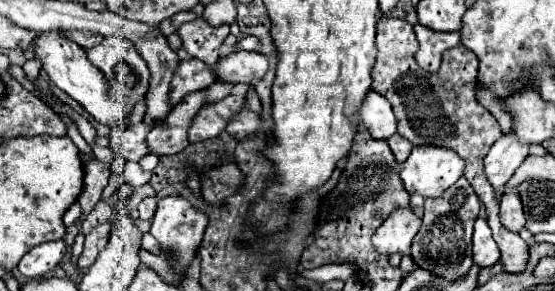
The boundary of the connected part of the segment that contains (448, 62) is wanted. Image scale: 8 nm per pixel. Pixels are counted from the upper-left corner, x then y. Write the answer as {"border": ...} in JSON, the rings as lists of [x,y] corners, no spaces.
{"border":[[[394,17],[378,19],[376,47],[378,47],[378,59],[372,73],[374,75],[372,89],[390,101],[394,115],[398,117],[398,133],[406,137],[412,145],[444,145],[456,151],[464,159],[466,163],[464,177],[470,181],[472,189],[486,205],[488,225],[502,253],[500,257],[502,269],[506,273],[522,273],[528,265],[528,243],[520,235],[502,227],[498,217],[498,203],[494,201],[494,189],[490,187],[484,175],[482,161],[486,157],[486,151],[490,151],[490,147],[494,145],[494,141],[502,137],[502,129],[498,121],[492,117],[492,113],[486,111],[476,101],[474,95],[476,75],[478,75],[476,55],[464,45],[458,45],[442,53],[442,65],[436,73],[422,71],[422,67],[418,67],[414,59],[418,51],[418,41],[412,25],[404,19],[394,19]]]}

